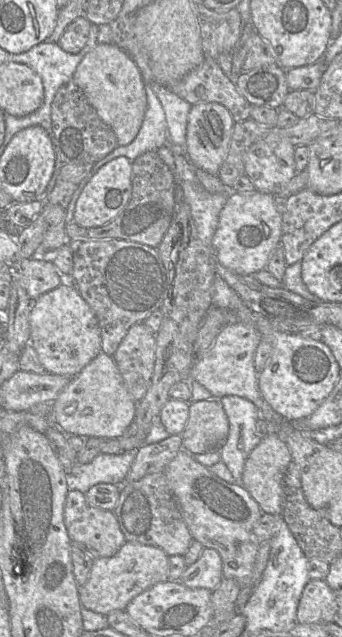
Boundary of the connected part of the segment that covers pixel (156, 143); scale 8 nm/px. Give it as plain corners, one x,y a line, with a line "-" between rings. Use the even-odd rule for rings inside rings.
155,80
146,84
146,95
147,110
143,124
137,137
133,140
133,142
126,146
118,145
112,152
106,155
102,160
98,161
93,165
91,171
82,179
82,181
79,183
70,199
70,203
67,207
67,214
65,218
66,224
74,222
73,217
78,197
80,196
85,185
92,179
93,173
97,172
100,169
100,166
103,167
106,163
119,156
125,156
130,160
134,160
135,158
137,158
145,152
157,151
159,148
163,147
169,142
186,150
188,115
192,105
186,100
176,95
169,88
165,87
164,85
158,83

